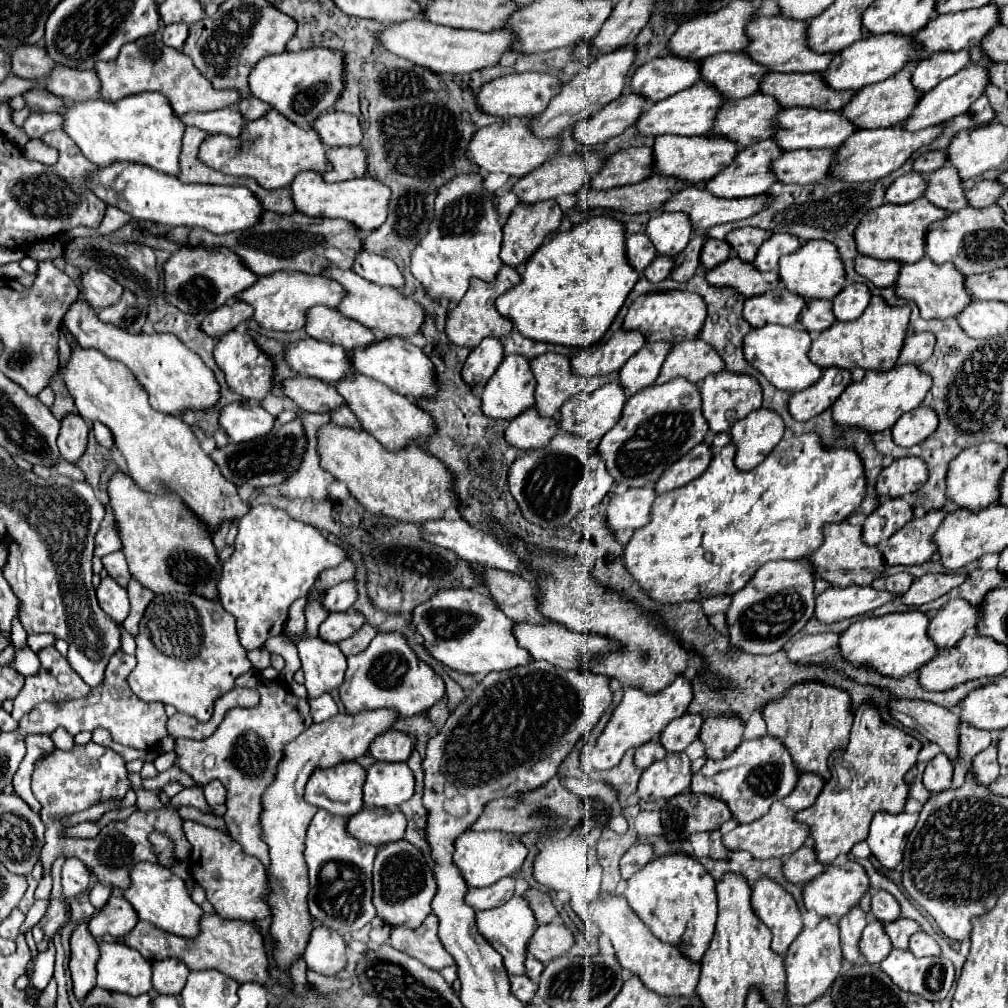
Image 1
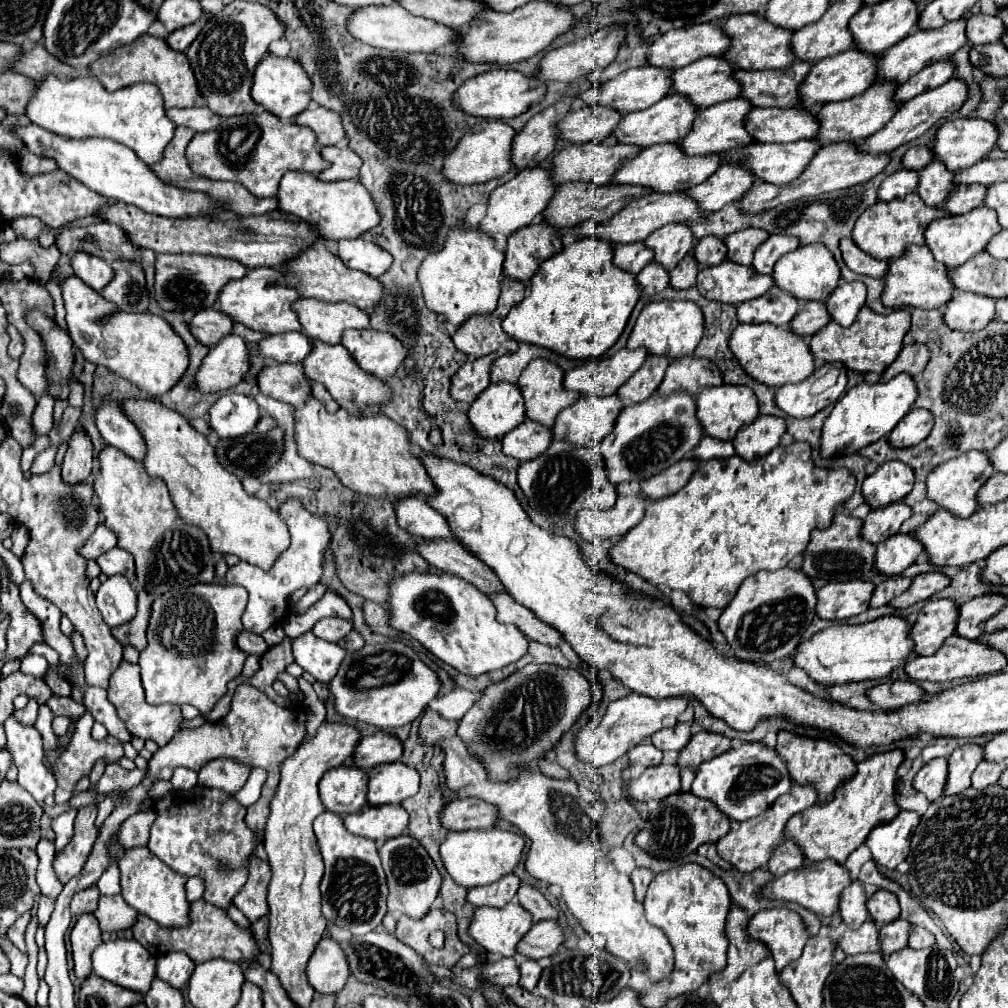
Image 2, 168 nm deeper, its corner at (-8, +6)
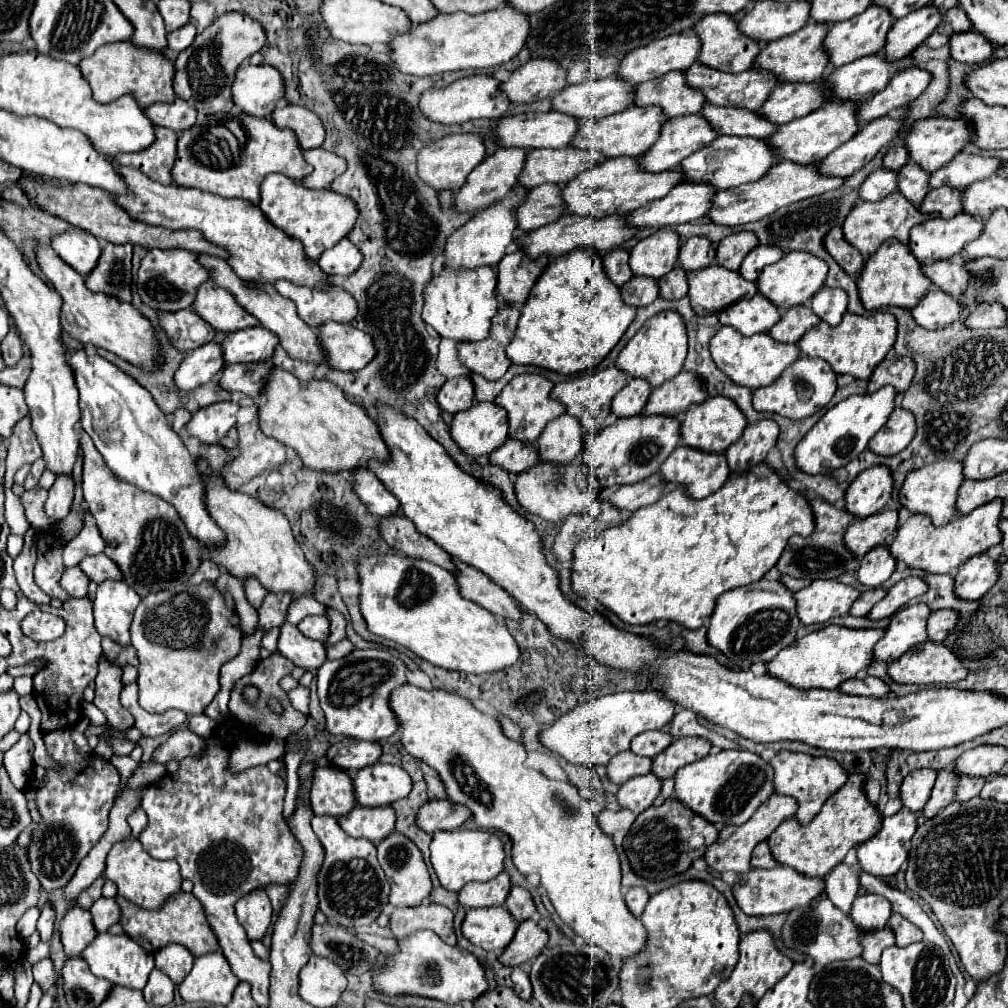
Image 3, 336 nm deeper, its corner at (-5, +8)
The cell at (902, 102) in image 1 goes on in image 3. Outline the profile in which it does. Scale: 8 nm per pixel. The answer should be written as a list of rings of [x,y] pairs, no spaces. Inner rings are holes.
[[[837,100],[827,102],[807,116],[779,126],[775,134],[767,140],[767,144],[771,150],[775,150],[779,160],[789,160],[801,166],[819,164],[829,152],[833,152],[837,146],[855,136],[855,132],[859,130],[855,114],[857,114],[857,104],[853,102],[837,102]]]

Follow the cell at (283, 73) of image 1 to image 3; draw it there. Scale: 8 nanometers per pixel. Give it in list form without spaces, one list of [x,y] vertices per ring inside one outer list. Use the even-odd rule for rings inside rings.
[[[271,66],[239,68],[231,86],[233,104],[249,116],[267,118],[283,98],[281,74]]]

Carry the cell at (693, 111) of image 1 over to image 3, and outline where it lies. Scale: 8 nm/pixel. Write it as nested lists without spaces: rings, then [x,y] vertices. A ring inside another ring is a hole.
[[[629,106],[623,112],[617,112],[613,116],[601,118],[601,120],[583,120],[579,122],[579,128],[571,140],[569,146],[579,150],[597,150],[605,158],[619,158],[619,156],[641,156],[645,150],[651,148],[651,144],[657,140],[661,132],[661,124],[665,122],[665,114],[661,114],[661,108],[657,106]]]

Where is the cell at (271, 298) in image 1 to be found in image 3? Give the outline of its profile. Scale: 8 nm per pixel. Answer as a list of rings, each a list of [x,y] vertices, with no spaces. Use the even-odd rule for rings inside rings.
[[[203,282],[193,300],[193,312],[199,314],[217,332],[233,332],[241,328],[257,326],[257,318],[245,312],[225,288]]]

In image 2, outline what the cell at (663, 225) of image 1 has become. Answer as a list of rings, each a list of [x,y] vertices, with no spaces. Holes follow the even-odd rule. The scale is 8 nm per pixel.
[[[672,222],[654,230],[644,242],[654,250],[654,262],[672,270],[692,250],[694,236],[686,224]]]

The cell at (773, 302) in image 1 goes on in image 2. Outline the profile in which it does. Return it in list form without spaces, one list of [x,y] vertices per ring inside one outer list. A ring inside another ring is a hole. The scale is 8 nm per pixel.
[[[772,286],[764,296],[742,302],[738,306],[738,320],[752,324],[772,322],[776,326],[790,328],[790,322],[796,316],[798,306],[800,302],[792,300],[788,292],[780,292],[780,288]]]

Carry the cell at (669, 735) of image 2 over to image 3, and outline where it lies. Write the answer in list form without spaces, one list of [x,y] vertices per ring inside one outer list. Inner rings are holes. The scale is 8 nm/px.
[[[653,730],[653,732],[643,732],[631,742],[631,752],[639,756],[649,756],[655,758],[659,752],[663,752],[671,744],[671,736],[665,734],[663,730]]]

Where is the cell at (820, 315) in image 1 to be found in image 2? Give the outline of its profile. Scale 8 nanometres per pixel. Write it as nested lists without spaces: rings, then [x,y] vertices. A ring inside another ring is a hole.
[[[816,302],[816,304],[802,304],[800,312],[792,320],[792,332],[800,336],[810,336],[816,334],[820,328],[824,328],[832,316],[828,316],[826,302]]]

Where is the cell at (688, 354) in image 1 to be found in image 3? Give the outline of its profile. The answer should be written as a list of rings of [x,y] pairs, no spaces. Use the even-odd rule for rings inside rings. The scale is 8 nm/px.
[[[679,372],[665,386],[655,388],[643,408],[643,414],[661,414],[661,416],[679,416],[691,404],[701,404],[707,398],[707,390],[701,390],[701,380],[695,374]]]

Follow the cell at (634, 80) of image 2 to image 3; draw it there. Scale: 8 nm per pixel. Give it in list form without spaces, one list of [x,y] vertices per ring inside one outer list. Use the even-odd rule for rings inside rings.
[[[617,78],[585,80],[575,86],[565,86],[551,98],[555,112],[583,118],[605,118],[629,108],[633,102],[633,86]]]

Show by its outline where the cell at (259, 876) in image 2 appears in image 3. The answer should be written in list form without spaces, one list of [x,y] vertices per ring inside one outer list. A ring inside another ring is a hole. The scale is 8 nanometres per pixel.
[[[253,890],[251,894],[243,896],[235,904],[235,914],[239,924],[245,928],[247,938],[253,940],[263,940],[269,924],[271,924],[271,902],[267,898],[265,890]]]

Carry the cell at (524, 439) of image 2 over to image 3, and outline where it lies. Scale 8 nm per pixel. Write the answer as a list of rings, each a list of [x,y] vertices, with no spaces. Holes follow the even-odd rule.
[[[507,438],[507,442],[501,448],[497,448],[489,456],[489,460],[495,466],[501,466],[511,474],[519,474],[519,472],[533,468],[539,458],[537,458],[537,450],[533,446],[525,446],[521,442],[515,442],[513,438]]]

